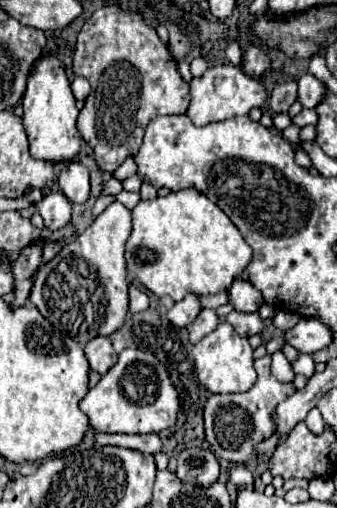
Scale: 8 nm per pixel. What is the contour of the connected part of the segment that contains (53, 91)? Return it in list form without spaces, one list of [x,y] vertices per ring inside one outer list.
[[[46,56],[36,62],[28,76],[28,86],[22,98],[24,106],[24,128],[30,142],[30,154],[36,160],[48,160],[52,164],[74,160],[80,152],[80,132],[76,128],[78,108],[76,98],[70,90],[70,80],[56,56]]]

